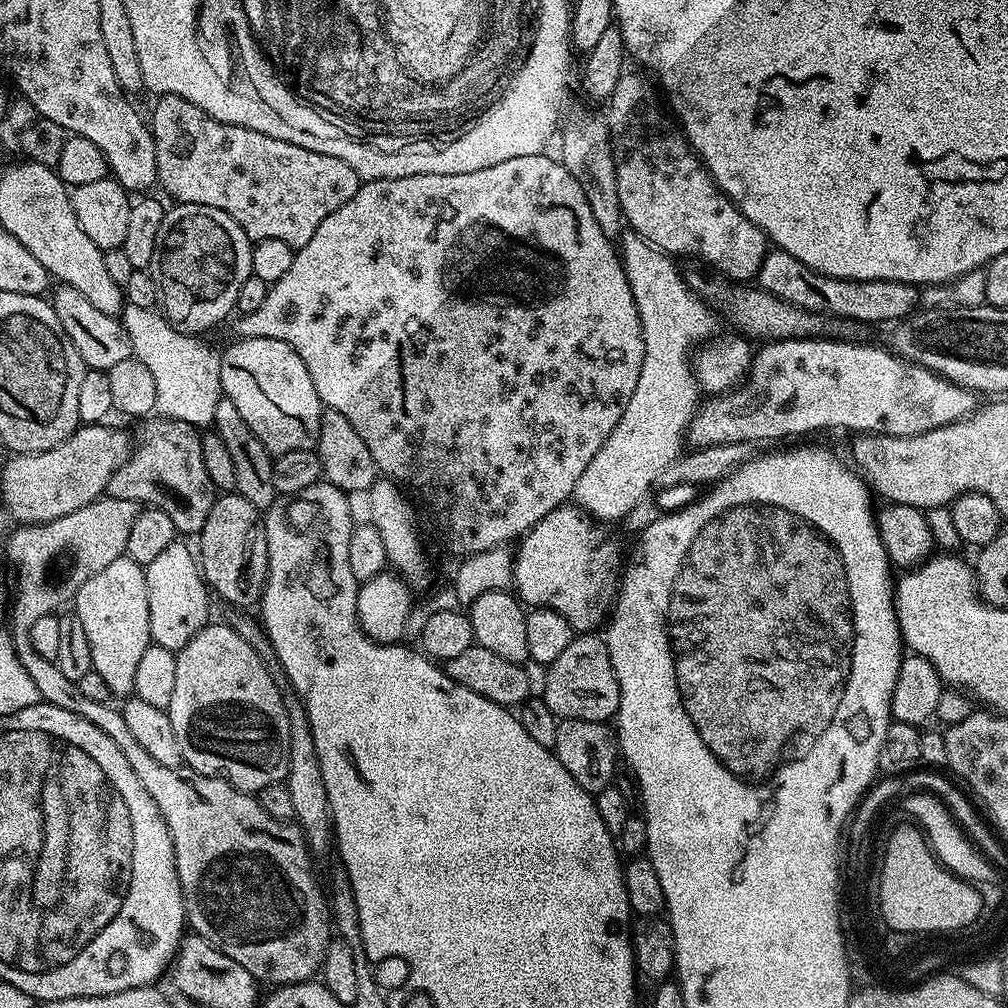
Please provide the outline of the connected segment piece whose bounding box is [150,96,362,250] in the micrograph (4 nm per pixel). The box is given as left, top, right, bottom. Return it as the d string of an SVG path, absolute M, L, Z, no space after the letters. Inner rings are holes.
M160 96L157 101L152 120L150 116L150 127L156 147L159 187L164 187L173 196L173 201L214 206L230 214L230 218L242 226L253 242L278 238L298 250L314 238L314 230L318 230L334 210L346 206L346 202L358 194L361 178L349 164L342 162L342 158L306 150L302 146L270 138L270 134L258 134L258 130L250 130L246 126L223 124L194 106L194 102L186 102L177 96Z

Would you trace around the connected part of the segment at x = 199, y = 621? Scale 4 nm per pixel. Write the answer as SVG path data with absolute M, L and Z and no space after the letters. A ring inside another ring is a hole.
M174 542L170 546L166 546L166 550L162 550L162 554L158 554L158 558L154 558L154 562L146 565L144 570L148 601L150 602L150 634L152 635L152 643L158 646L166 646L166 650L175 653L186 647L206 627L210 620L210 617L208 617L210 589L204 583L197 553L193 549L191 552L186 545L180 543Z

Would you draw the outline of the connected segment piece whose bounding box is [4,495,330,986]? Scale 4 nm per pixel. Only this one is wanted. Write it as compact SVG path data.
M105 495L70 514L62 514L62 518L16 526L4 548L16 571L16 592L14 588L10 600L12 647L26 674L30 674L34 681L34 686L38 686L41 701L62 710L70 710L70 714L78 714L86 722L98 726L98 730L102 730L102 734L106 734L106 738L110 738L118 750L122 750L122 758L130 762L130 770L138 774L138 782L142 782L146 794L154 798L154 806L158 806L172 839L176 873L184 899L184 914L191 931L210 941L222 954L234 958L238 966L250 970L257 981L269 980L269 985L279 986L313 979L324 963L324 949L330 939L330 916L326 911L325 893L324 896L320 893L316 876L312 873L313 857L299 827L292 822L270 818L253 793L238 790L217 776L207 776L187 766L171 768L162 766L162 762L154 762L154 758L150 758L150 754L138 746L130 730L126 730L126 718L119 707L86 698L86 694L80 692L77 681L66 678L56 662L42 658L42 654L38 654L30 642L30 630L38 618L51 616L63 609L63 604L67 600L69 603L77 590L94 574L98 574L98 570L106 570L110 562L125 555L126 542L130 542L130 526L134 526L134 518L138 518L140 510L141 505L137 501Z

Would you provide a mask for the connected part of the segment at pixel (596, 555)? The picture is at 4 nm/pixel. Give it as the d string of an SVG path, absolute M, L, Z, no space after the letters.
M561 506L546 518L542 518L519 541L512 562L512 584L517 597L529 609L549 608L557 612L570 624L573 633L592 634L600 623L605 623L610 609L615 605L622 579L620 548L603 532L601 525L593 521L587 512L579 507Z

